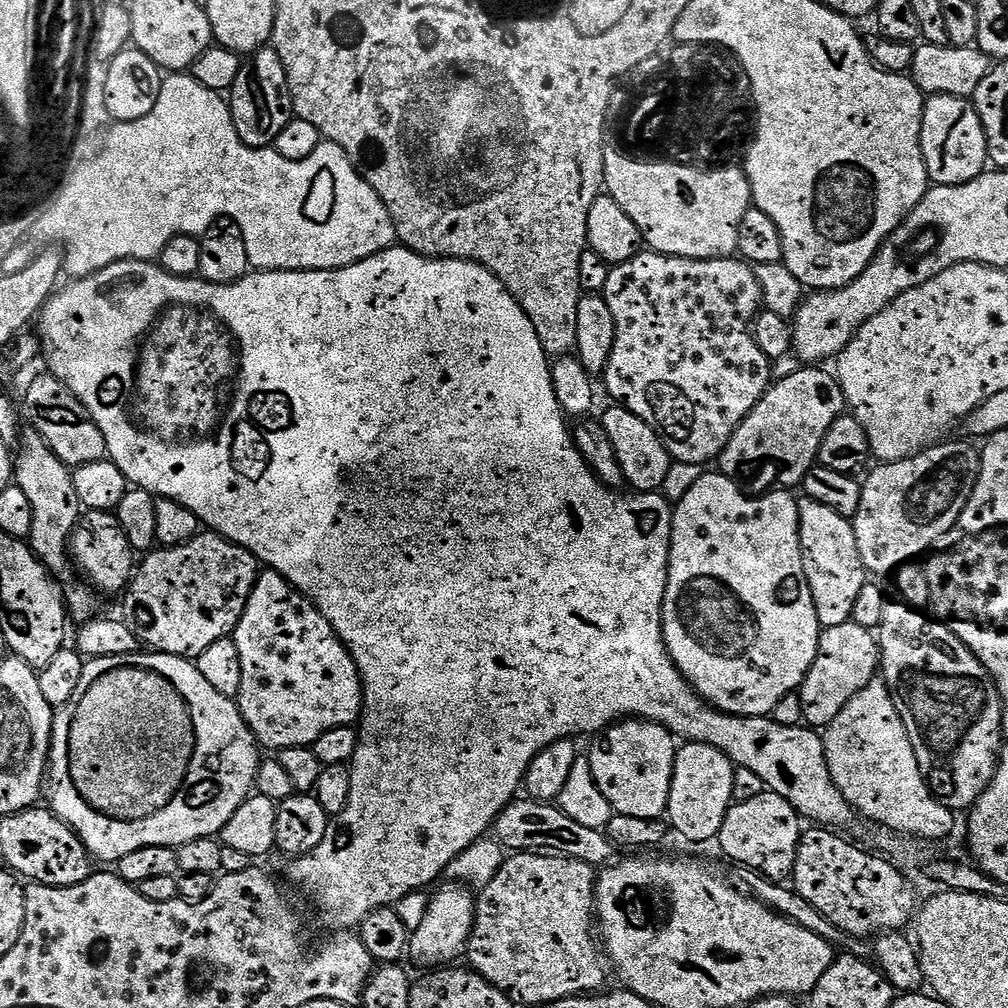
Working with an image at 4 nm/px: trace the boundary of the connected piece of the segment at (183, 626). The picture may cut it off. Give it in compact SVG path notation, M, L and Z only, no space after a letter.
M204 530L190 542L176 548L157 547L141 560L144 561L141 564L139 561L130 581L133 598L152 615L152 620L148 616L142 617L141 625L136 628L136 637L141 645L153 652L195 658L202 654L202 650L206 650L206 646L214 646L214 642L229 639L235 633L258 575L256 557L242 546L231 544L225 536L218 536L211 530Z

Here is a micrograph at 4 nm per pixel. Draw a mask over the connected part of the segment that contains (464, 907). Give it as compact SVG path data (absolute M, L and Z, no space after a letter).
M446 884L436 896L429 901L427 914L422 924L409 935L408 958L422 970L438 970L453 965L456 958L463 957L472 935L475 920L475 895L465 885Z

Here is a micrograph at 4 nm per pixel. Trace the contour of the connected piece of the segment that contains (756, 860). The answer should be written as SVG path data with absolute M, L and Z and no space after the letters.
M765 791L758 798L733 803L722 822L718 845L739 867L759 872L770 880L783 881L783 876L791 877L796 867L796 848L802 835L800 813L778 794Z

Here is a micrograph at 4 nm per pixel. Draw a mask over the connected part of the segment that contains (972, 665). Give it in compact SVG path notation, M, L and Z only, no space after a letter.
M896 598L881 610L878 639L882 679L906 726L906 734L910 734L918 766L928 781L932 795L951 808L953 813L960 814L960 811L963 813L978 802L994 778L1002 751L1000 739L1006 736L1002 726L1006 706L1000 701L1000 691L976 655L939 619L924 615L928 614Z

